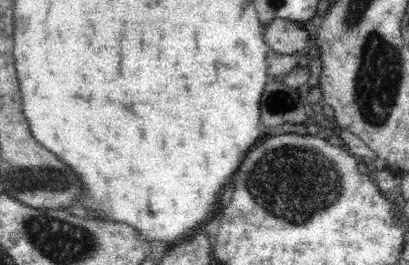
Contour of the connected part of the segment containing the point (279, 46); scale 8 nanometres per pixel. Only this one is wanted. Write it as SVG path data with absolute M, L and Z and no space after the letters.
M275 18L262 31L268 49L277 53L298 56L308 48L308 34L298 22Z

